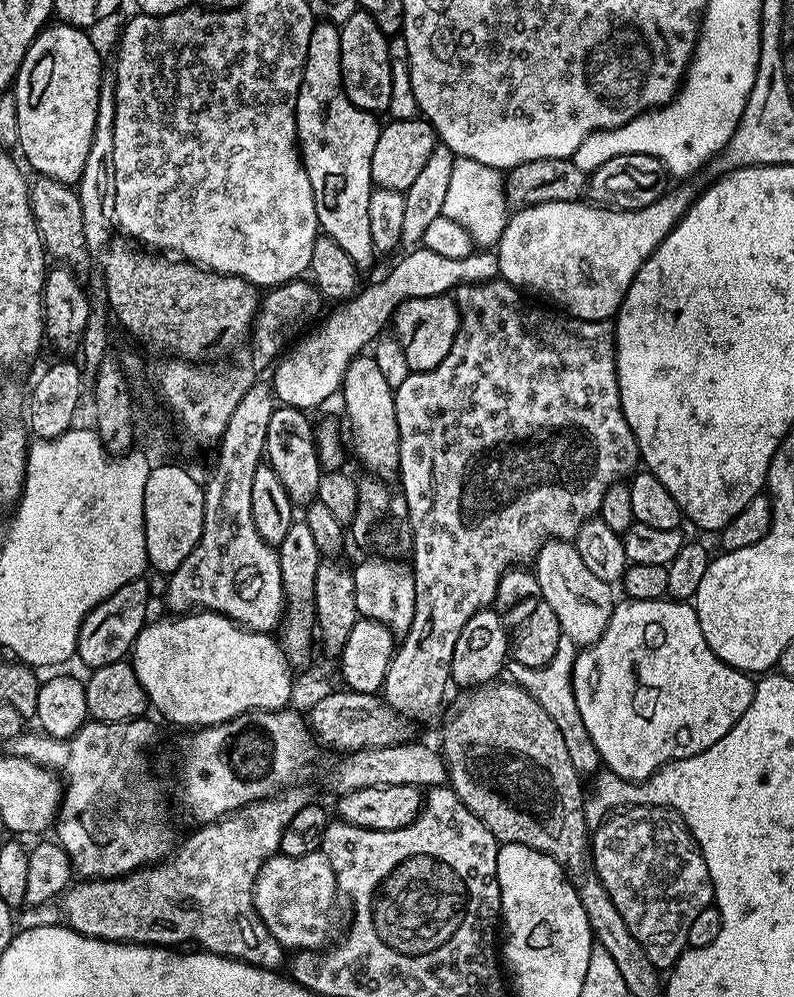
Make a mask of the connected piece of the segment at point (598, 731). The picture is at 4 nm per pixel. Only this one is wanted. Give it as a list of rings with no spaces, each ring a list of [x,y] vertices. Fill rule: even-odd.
[[[627,598],[617,601],[613,607],[610,618],[607,620],[606,630],[599,636],[596,643],[581,647],[578,654],[578,668],[571,669],[572,693],[578,706],[578,714],[582,718],[584,736],[592,739],[598,755],[604,759],[603,767],[607,771],[622,777],[624,780],[643,782],[648,780],[659,768],[669,764],[671,760],[690,758],[694,754],[702,754],[706,747],[706,658],[712,656],[710,646],[703,642],[696,644],[680,644],[680,608],[681,605],[674,600],[661,598],[659,600],[629,600]]]

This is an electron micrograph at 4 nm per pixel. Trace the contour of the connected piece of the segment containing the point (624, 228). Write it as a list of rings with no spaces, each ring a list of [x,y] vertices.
[[[688,182],[681,188],[665,191],[650,206],[641,208],[606,208],[583,199],[570,202],[542,202],[524,204],[508,217],[508,225],[502,230],[502,238],[494,245],[499,279],[520,289],[529,297],[541,296],[549,305],[563,310],[578,320],[611,321],[620,311],[620,303],[632,285],[638,270],[650,258],[652,251],[670,234],[670,230],[694,203],[698,192]]]

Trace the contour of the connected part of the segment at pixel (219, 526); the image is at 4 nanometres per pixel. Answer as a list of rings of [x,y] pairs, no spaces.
[[[254,514],[250,516],[208,516],[208,524],[202,522],[202,532],[192,553],[167,577],[172,592],[164,596],[169,613],[187,614],[193,610],[217,612],[227,620],[233,620],[252,632],[275,633],[284,619],[284,591],[277,549],[254,530]]]

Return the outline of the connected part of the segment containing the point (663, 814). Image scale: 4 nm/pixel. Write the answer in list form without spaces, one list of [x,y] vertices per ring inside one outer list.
[[[628,806],[613,811],[595,825],[590,836],[590,864],[596,867],[596,876],[608,895],[607,903],[622,914],[622,922],[638,938],[638,946],[646,950],[646,958],[657,970],[671,969],[677,958],[688,948],[690,926],[704,908],[713,903],[712,879],[706,870],[696,841],[688,833],[683,818],[674,810],[662,806]]]

